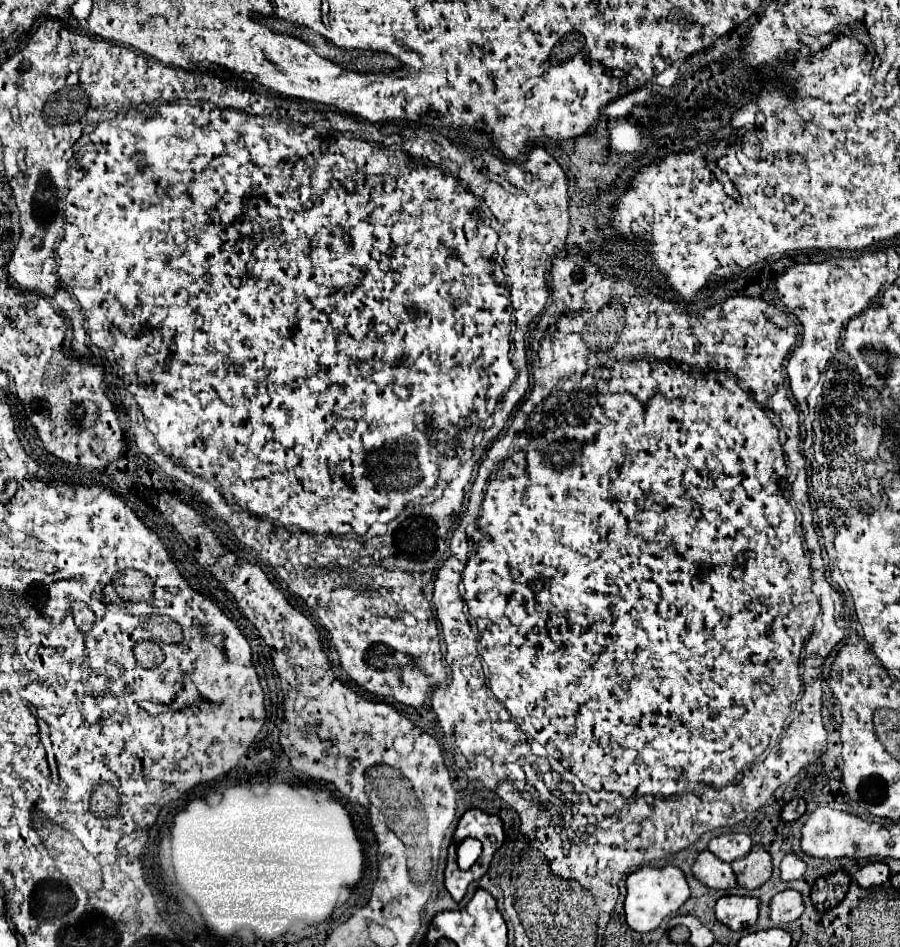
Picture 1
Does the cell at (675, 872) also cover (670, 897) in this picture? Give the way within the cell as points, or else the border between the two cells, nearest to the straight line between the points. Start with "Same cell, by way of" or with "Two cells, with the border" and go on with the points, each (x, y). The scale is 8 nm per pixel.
Same cell, by way of (677, 886)

